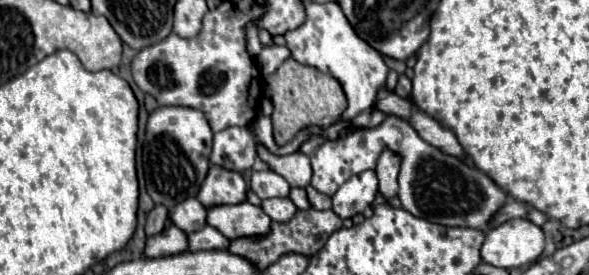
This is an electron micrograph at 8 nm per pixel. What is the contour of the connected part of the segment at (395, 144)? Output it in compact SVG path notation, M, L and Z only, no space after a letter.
M387 116L377 128L353 128L337 140L325 140L311 154L311 186L321 194L333 196L351 176L365 170L375 170L379 152L383 152L383 148L391 148L391 152L401 156L401 204L417 218L443 226L485 230L491 216L507 200L505 192L485 172L471 168L467 162L447 156L435 146L427 144L405 120L397 116Z

